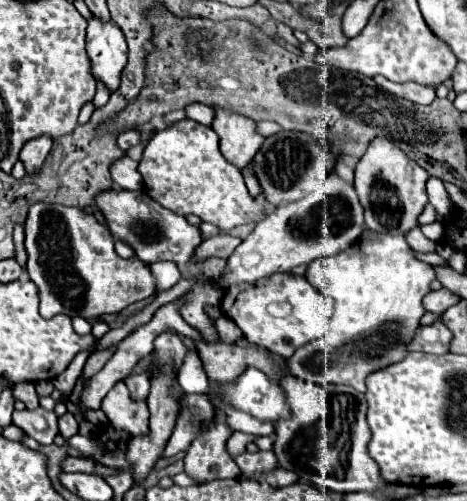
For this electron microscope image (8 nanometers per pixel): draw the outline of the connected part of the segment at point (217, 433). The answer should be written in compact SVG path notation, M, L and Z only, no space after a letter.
M211 424L207 432L201 432L189 450L185 452L185 472L197 482L211 482L219 478L241 476L237 464L227 452L227 440L233 434L229 424Z

